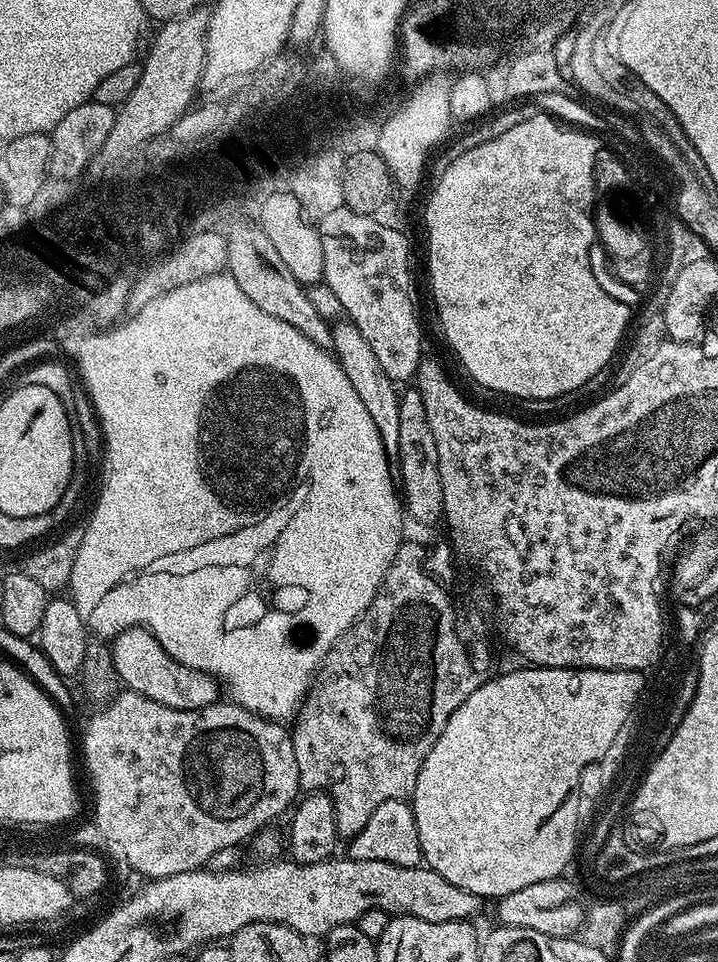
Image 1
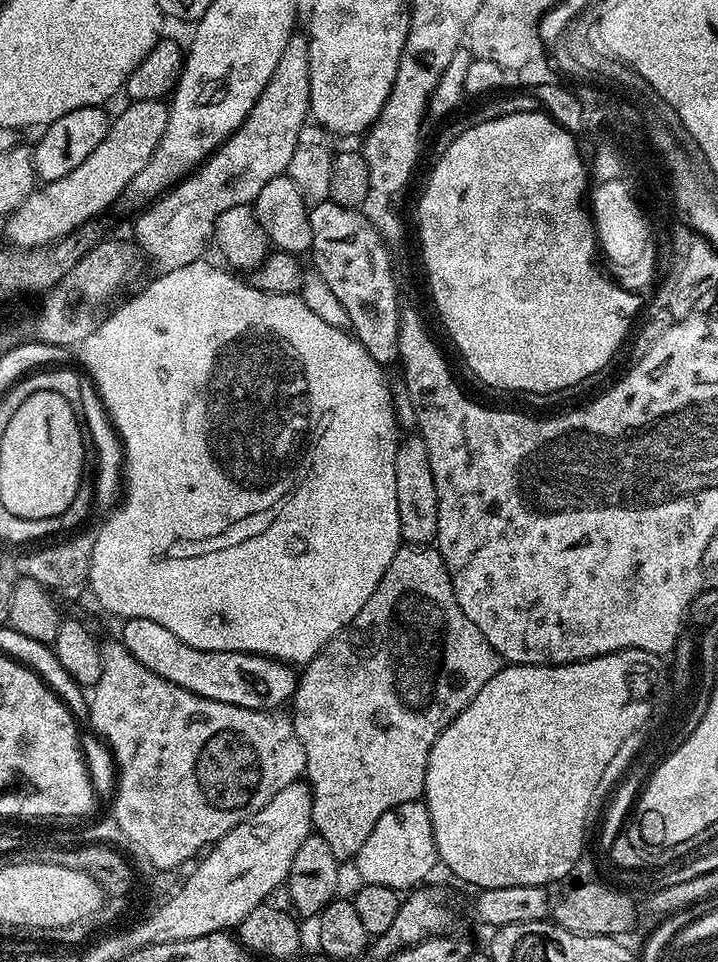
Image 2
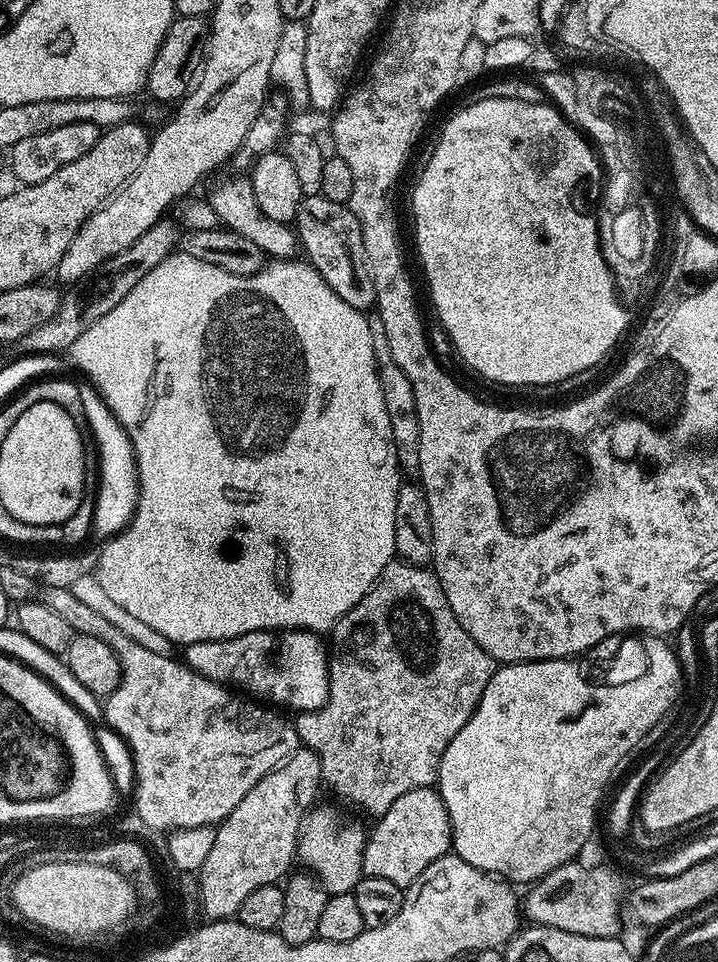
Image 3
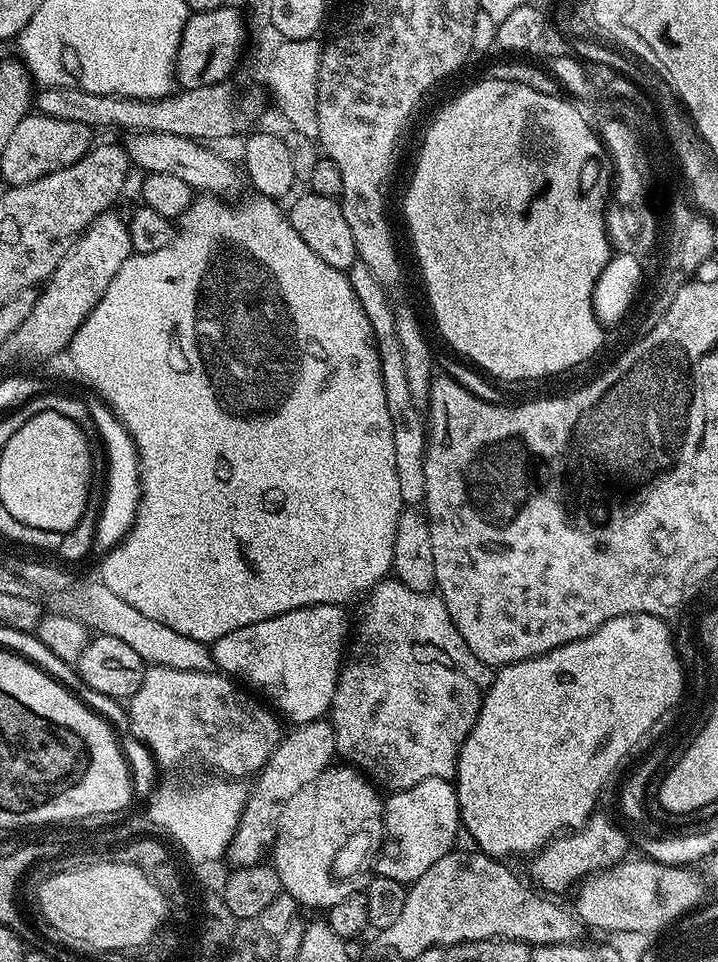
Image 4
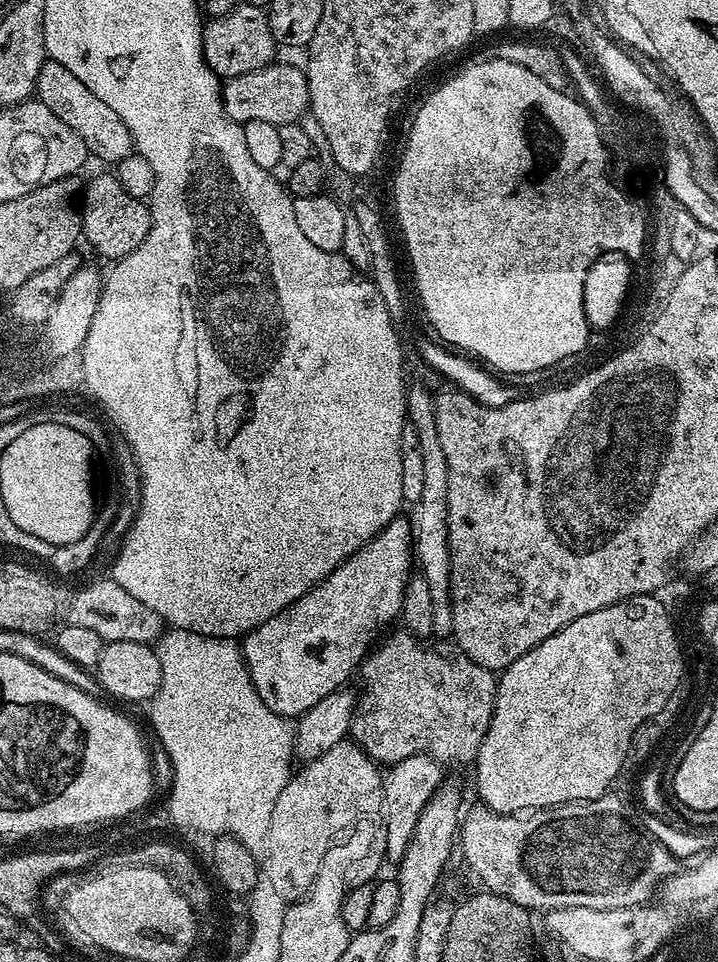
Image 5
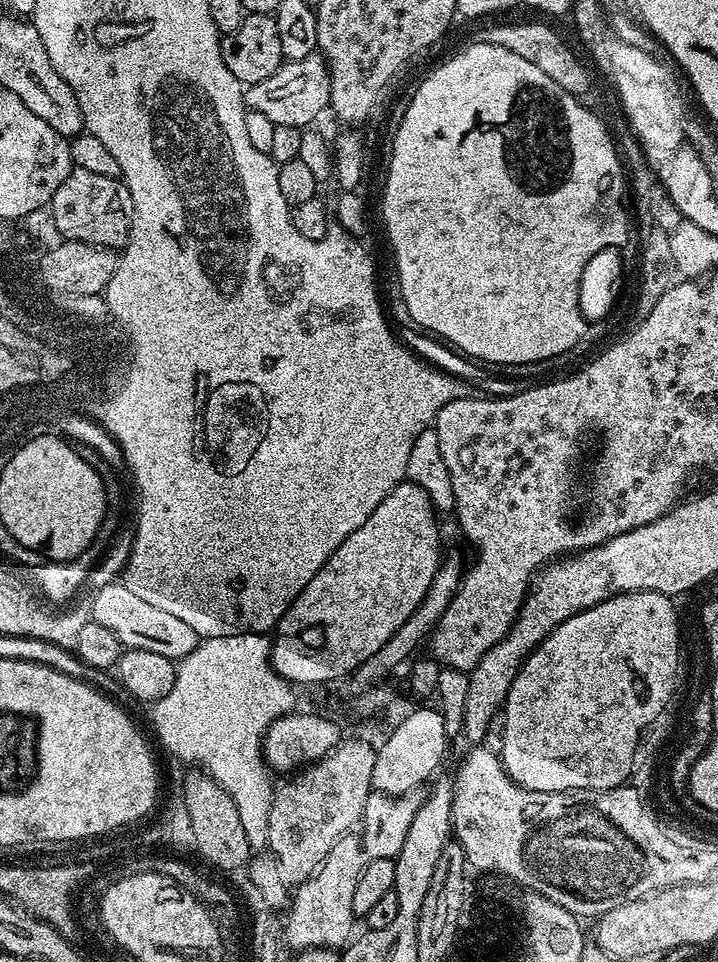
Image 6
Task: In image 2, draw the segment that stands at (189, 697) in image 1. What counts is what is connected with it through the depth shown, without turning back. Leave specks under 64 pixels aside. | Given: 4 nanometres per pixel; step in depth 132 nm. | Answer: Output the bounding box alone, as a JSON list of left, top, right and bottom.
[122,618,297,710]

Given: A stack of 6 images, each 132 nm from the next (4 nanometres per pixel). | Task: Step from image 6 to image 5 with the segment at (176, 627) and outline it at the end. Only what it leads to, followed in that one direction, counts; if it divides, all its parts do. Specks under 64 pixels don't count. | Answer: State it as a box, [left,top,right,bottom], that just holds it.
[66,578,166,645]

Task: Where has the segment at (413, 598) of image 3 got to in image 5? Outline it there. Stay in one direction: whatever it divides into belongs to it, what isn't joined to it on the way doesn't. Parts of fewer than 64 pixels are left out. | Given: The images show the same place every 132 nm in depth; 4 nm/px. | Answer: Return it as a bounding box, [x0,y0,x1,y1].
[351,630,497,766]

